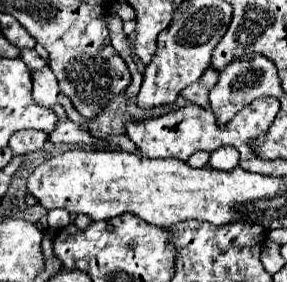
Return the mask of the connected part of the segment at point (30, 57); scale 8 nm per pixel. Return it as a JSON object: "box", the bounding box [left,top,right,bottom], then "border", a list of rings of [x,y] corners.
{"box":[20,49,46,73],"border":[[[22,49],[20,51],[22,53],[22,59],[26,61],[26,65],[28,65],[28,69],[34,73],[34,71],[38,71],[38,69],[42,69],[44,65],[46,65],[46,61],[44,59],[40,59],[38,57],[38,53],[34,51],[34,49]]]}

